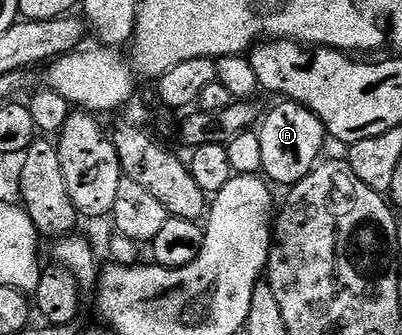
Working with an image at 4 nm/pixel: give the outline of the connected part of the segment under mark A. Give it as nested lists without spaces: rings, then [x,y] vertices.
[[[294,98],[282,103],[286,104],[276,105],[267,116],[265,113],[261,117],[260,127],[257,129],[260,138],[260,158],[262,172],[269,181],[275,185],[278,183],[293,186],[299,184],[312,169],[318,167],[323,159],[322,151],[326,148],[328,133],[321,116],[317,116],[305,104]]]

